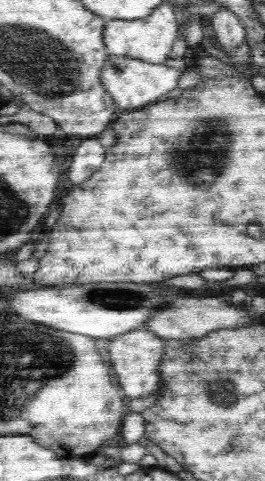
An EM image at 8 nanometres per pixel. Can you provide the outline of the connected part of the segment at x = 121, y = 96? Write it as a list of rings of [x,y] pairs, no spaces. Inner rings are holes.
[[[108,55],[106,61],[99,69],[99,83],[106,88],[107,95],[110,95],[118,109],[138,109],[148,103],[158,101],[160,95],[164,95],[172,89],[178,89],[178,77],[184,73],[190,73],[193,65],[185,65],[184,69],[174,69],[166,64],[151,64],[147,61],[134,59],[132,57]]]

